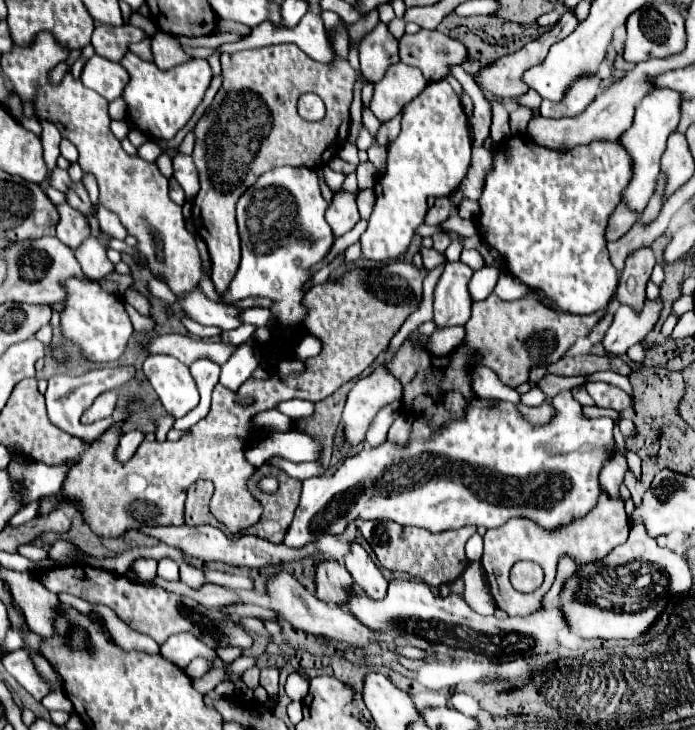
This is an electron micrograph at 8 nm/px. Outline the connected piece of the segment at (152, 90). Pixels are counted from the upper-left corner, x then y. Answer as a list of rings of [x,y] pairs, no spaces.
[[[129,52],[121,60],[121,66],[125,66],[131,76],[131,82],[123,92],[127,102],[127,120],[133,122],[135,128],[147,130],[155,138],[173,138],[189,122],[211,84],[211,68],[203,58],[195,58],[163,72],[151,62],[145,62]]]

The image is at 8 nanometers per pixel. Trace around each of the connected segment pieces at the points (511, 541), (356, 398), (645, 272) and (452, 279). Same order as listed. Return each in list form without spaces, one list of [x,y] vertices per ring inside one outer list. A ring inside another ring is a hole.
[[[601,488],[599,502],[593,510],[589,510],[579,520],[573,520],[565,526],[559,526],[557,530],[539,528],[529,518],[511,518],[507,524],[487,530],[487,534],[483,536],[485,538],[485,552],[483,552],[481,564],[483,564],[483,570],[485,570],[485,576],[487,576],[487,582],[489,582],[496,606],[511,617],[527,616],[531,612],[539,610],[543,596],[547,594],[547,590],[551,588],[551,584],[555,580],[557,560],[563,552],[571,552],[571,556],[575,556],[575,560],[587,564],[591,560],[599,560],[599,558],[607,556],[607,552],[611,552],[611,548],[623,544],[627,540],[627,534],[629,534],[629,518],[627,518],[627,512],[623,508],[623,498],[611,498],[605,488]],[[519,560],[531,560],[543,568],[545,580],[535,592],[521,594],[511,586],[509,570]]]
[[[389,350],[387,358],[365,378],[361,378],[349,392],[347,406],[343,410],[343,424],[347,442],[351,446],[357,446],[367,432],[367,424],[375,418],[375,412],[383,404],[389,404],[391,400],[399,400],[403,396],[401,382],[389,372],[387,360],[395,356],[397,350]]]
[[[649,246],[631,252],[625,260],[625,268],[617,286],[617,300],[621,304],[631,304],[631,308],[641,308],[645,300],[645,284],[657,264],[653,250]]]
[[[447,262],[435,286],[435,324],[437,328],[465,324],[471,316],[473,298],[469,294],[469,280],[473,270],[463,262]]]

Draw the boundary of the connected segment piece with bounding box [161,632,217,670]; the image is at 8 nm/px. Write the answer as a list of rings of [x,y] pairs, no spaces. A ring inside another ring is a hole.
[[[181,632],[181,634],[169,636],[161,644],[161,654],[167,660],[171,660],[175,666],[179,666],[181,670],[185,670],[187,664],[197,656],[205,656],[209,660],[213,660],[217,656],[213,648],[209,648],[207,644],[203,644],[197,636],[191,636],[189,632]]]

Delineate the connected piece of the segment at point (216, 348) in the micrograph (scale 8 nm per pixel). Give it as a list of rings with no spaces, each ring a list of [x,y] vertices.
[[[179,334],[159,336],[149,344],[151,354],[167,354],[167,356],[181,360],[187,366],[191,366],[195,360],[201,360],[201,358],[207,358],[207,360],[223,366],[233,350],[235,348],[231,348],[227,344],[193,340],[193,338],[179,336]]]

